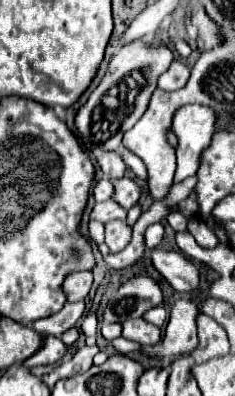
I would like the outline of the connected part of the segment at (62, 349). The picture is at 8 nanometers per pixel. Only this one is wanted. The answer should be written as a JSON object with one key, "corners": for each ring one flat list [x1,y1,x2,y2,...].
{"corners":[[44,335,42,347,30,359,26,359,22,365,28,369,40,365,50,365,50,363,56,363,64,353,66,353,66,345,58,337]]}

